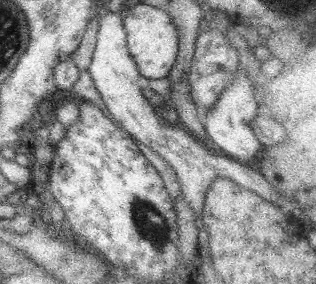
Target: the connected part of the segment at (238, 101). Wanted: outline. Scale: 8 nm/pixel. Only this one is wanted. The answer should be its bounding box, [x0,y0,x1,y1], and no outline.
[201,67,262,166]

